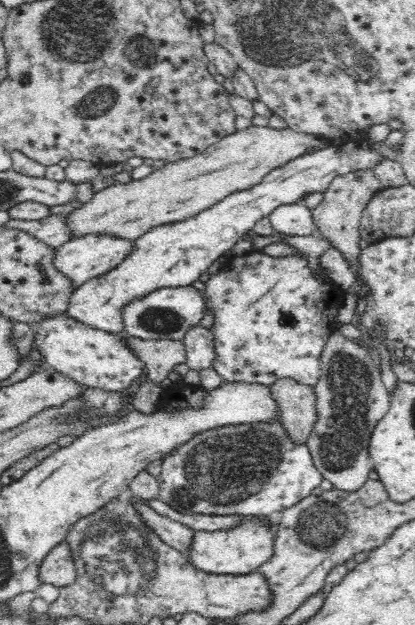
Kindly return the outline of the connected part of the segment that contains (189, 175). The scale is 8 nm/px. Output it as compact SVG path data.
M252 125L247 129L237 130L217 143L211 144L202 154L164 163L160 169L153 171L141 180L131 179L126 184L116 183L100 192L94 192L93 197L87 203L67 216L67 223L74 238L84 234L113 234L118 238L135 240L151 228L192 218L196 216L196 213L218 204L218 201L221 201L225 196L260 184L260 181L264 180L269 172L284 166L288 161L312 151L322 150L330 145L332 142L325 136L296 132L289 127L274 129Z

